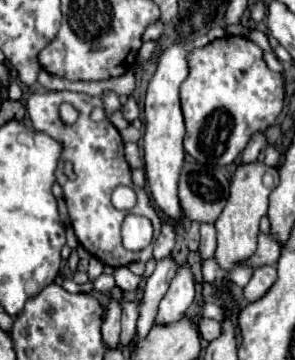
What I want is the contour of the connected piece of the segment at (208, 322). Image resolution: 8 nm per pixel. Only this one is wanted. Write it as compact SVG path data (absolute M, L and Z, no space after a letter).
M205 316L197 318L197 328L201 332L201 338L207 340L207 342L215 340L221 334L221 324L217 320L211 320L211 318L205 318Z

